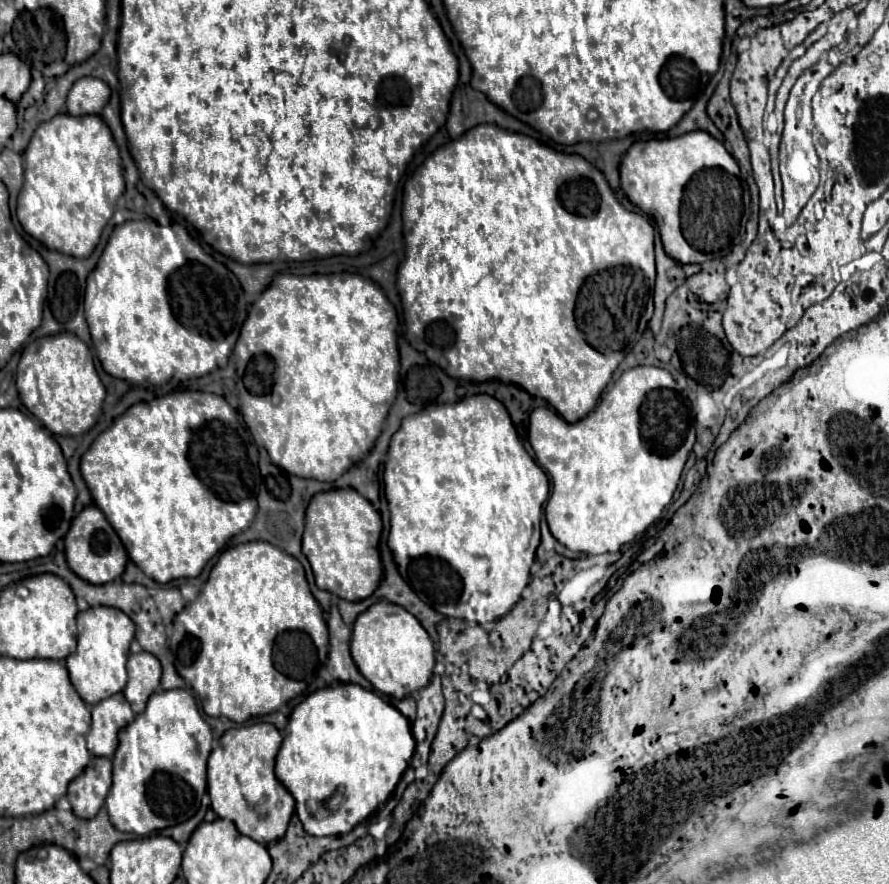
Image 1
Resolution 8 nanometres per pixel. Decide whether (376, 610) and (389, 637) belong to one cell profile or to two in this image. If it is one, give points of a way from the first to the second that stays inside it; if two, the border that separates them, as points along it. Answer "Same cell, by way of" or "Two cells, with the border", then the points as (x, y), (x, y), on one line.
Same cell, by way of (390, 627)

